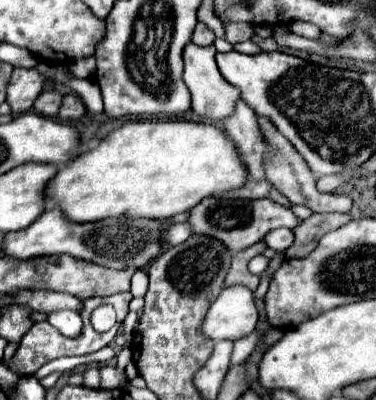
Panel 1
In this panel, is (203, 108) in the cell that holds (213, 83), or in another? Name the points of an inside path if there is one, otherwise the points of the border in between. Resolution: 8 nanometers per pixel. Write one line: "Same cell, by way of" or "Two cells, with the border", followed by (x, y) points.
Same cell, by way of (201, 107)

